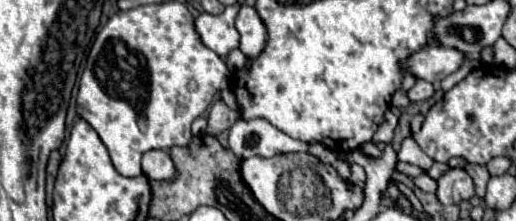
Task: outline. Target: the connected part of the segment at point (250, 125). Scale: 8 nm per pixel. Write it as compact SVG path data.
M237 119L229 129L229 149L239 157L247 159L253 155L275 157L281 153L307 151L309 143L293 139L273 127L269 121L257 119Z

